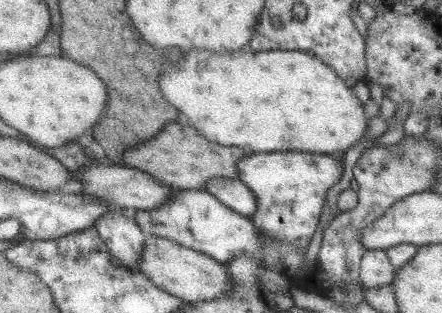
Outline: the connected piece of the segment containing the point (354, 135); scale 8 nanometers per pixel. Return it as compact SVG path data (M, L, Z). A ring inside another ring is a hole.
M248 48L215 53L209 49L193 49L179 61L179 65L171 65L171 69L163 71L163 77L158 82L167 101L181 109L189 117L189 124L195 125L203 137L221 145L245 148L247 152L285 151L335 155L357 143L365 129L363 109L350 83L338 77L321 59L309 57L301 51L255 53Z

